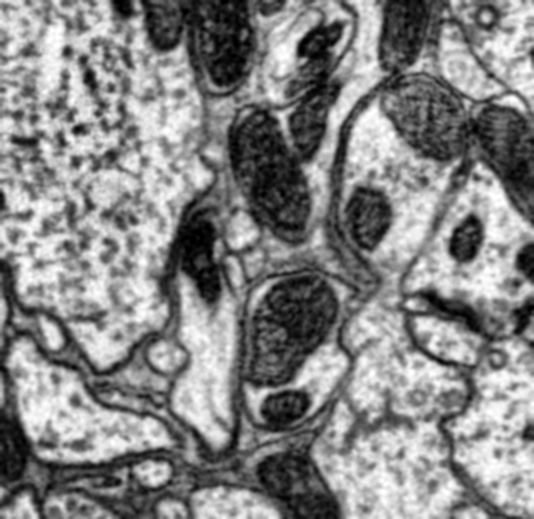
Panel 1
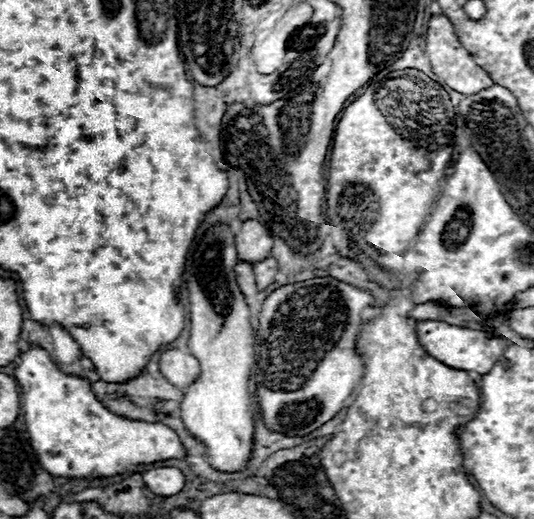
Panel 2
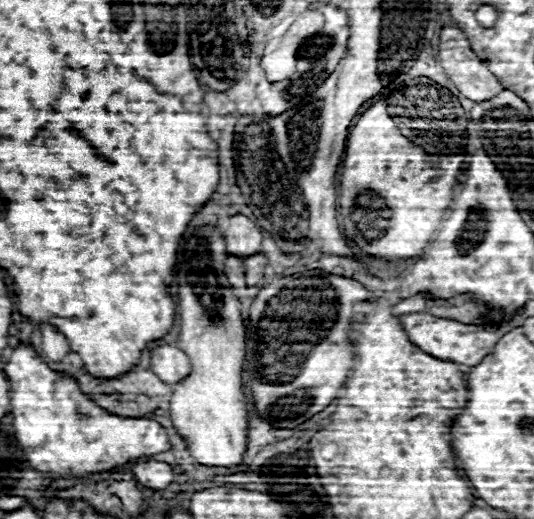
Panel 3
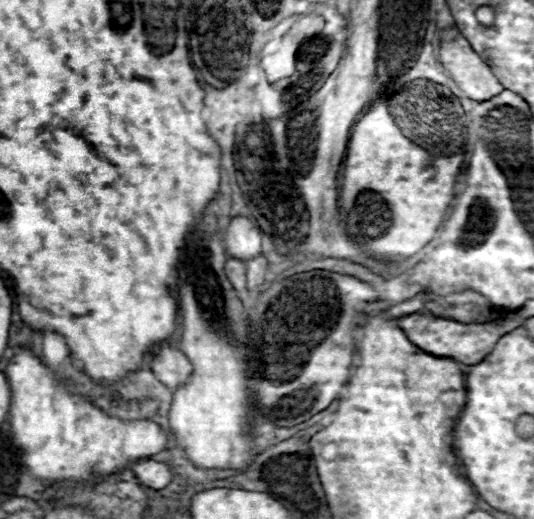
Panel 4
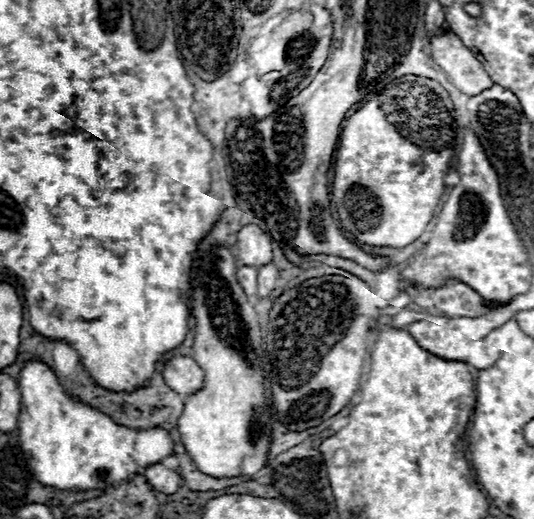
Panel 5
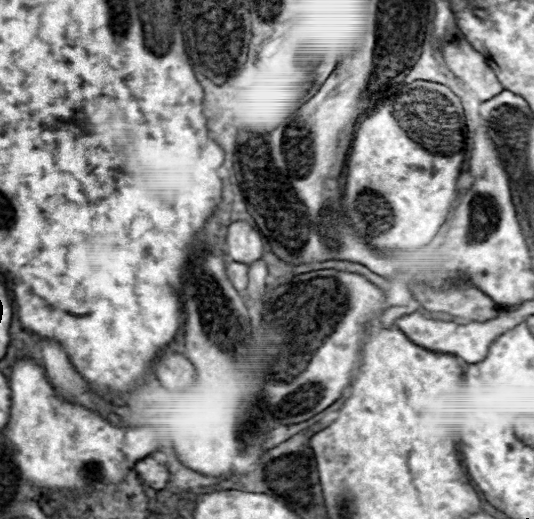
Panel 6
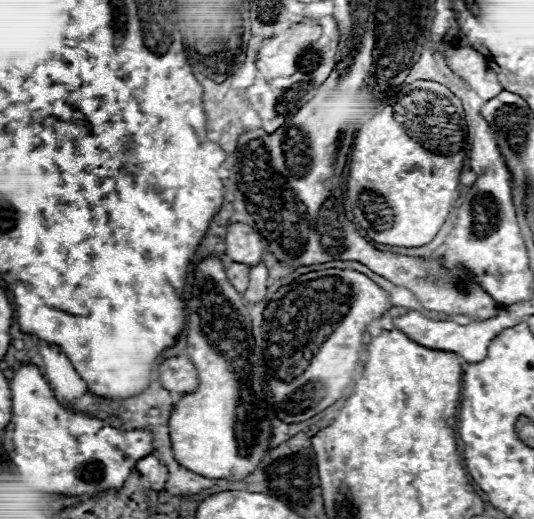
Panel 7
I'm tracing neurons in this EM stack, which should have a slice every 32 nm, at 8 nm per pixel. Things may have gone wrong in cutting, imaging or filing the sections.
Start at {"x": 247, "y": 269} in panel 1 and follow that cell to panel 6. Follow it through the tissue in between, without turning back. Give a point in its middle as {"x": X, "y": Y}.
{"x": 258, "y": 272}

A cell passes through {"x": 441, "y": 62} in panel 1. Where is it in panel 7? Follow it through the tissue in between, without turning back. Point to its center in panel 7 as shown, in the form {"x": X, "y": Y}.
{"x": 468, "y": 64}

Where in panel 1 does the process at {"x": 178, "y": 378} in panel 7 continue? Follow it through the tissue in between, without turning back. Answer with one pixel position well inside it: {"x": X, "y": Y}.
{"x": 164, "y": 356}

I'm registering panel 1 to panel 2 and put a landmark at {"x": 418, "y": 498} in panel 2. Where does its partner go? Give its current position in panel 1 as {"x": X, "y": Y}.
{"x": 407, "y": 491}

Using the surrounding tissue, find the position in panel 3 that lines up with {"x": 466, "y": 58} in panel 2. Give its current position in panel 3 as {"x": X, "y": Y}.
{"x": 477, "y": 65}

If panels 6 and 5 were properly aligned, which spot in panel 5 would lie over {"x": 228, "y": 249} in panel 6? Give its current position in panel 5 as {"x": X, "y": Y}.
{"x": 238, "y": 254}

